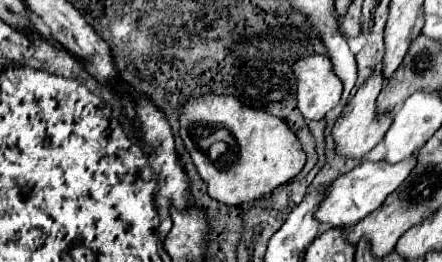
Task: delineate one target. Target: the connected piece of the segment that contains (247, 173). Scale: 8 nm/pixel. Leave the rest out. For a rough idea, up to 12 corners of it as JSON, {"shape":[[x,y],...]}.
{"shape":[[191,96],[179,136],[207,194],[251,206],[293,180],[287,122],[235,96]]}

